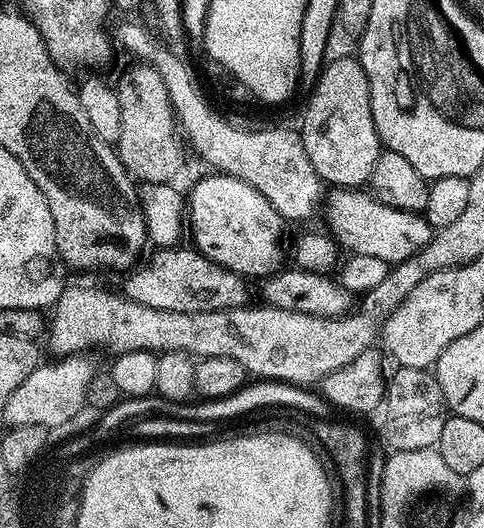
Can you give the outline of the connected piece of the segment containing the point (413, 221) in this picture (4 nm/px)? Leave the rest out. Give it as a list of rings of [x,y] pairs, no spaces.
[[[334,190],[331,193],[328,196],[331,231],[343,249],[351,248],[358,256],[380,258],[387,266],[393,266],[431,243],[432,229],[425,215],[392,208],[362,190]]]

